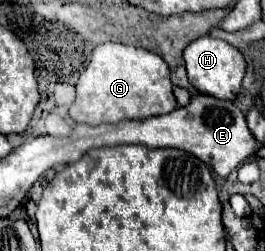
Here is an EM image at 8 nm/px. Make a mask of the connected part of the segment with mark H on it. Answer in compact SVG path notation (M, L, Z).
M204 35L204 37L198 37L196 41L192 41L184 49L184 61L186 61L186 71L188 71L188 81L200 93L214 95L216 99L226 99L226 101L236 99L240 85L242 85L244 71L246 71L246 59L242 57L242 53L238 53L236 47L232 47L230 43L226 43L222 39Z

